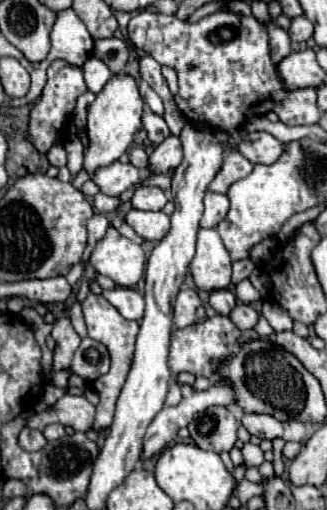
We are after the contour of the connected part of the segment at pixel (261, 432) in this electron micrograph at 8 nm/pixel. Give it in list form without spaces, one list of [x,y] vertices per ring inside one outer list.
[[[244,415],[242,417],[242,425],[250,431],[250,435],[256,435],[260,439],[278,439],[284,435],[284,429],[282,429],[282,423],[270,415]]]

